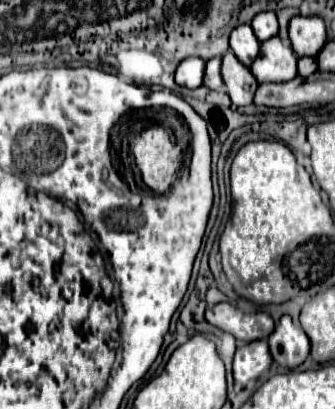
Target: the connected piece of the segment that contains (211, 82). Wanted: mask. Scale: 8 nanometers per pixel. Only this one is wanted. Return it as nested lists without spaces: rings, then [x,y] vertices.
[[[212,58],[206,62],[206,72],[204,72],[204,84],[212,90],[222,86],[222,76],[220,76],[220,64],[222,58]]]

